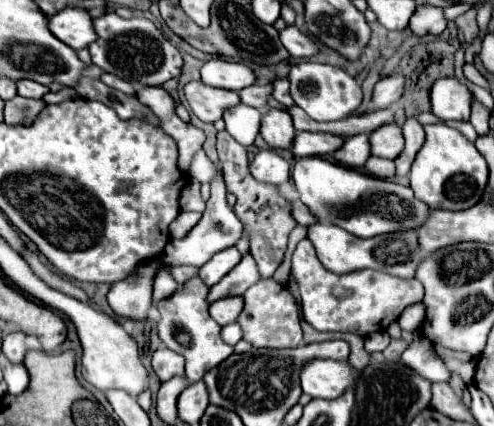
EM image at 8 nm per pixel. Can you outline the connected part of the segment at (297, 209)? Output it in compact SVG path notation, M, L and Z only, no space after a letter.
M299 200L293 202L291 214L293 214L293 218L297 220L297 224L301 224L301 226L311 226L311 224L317 222L317 218L311 214L311 210L307 210L307 206L303 206Z

